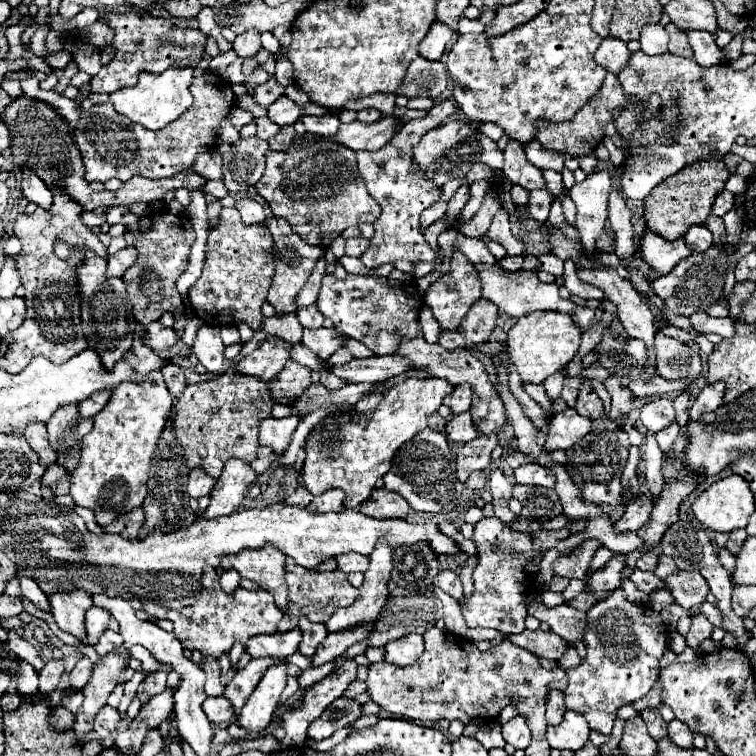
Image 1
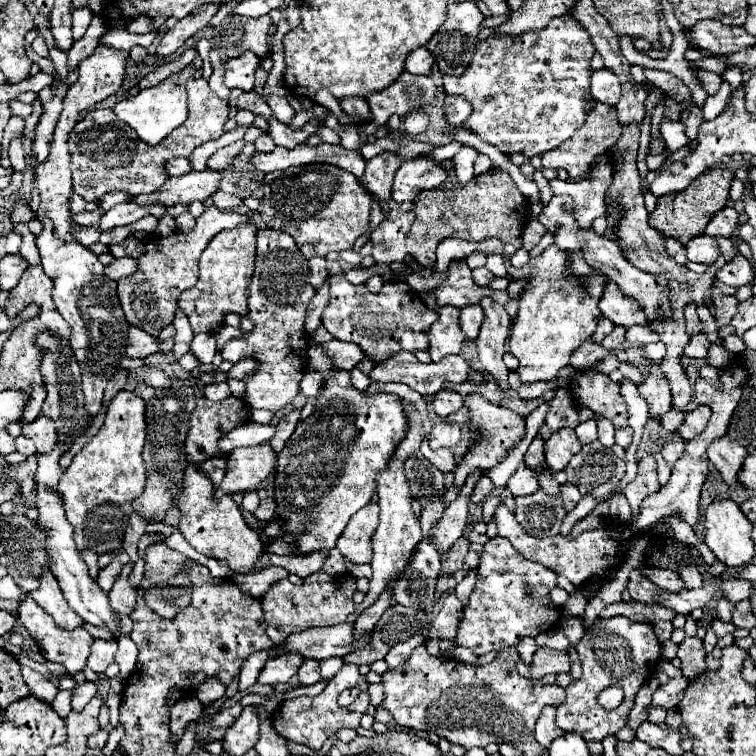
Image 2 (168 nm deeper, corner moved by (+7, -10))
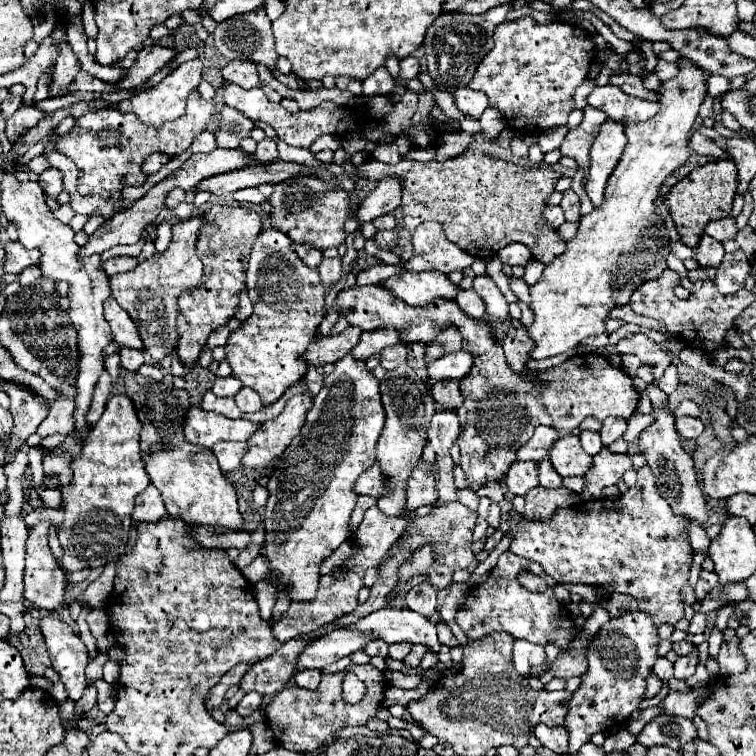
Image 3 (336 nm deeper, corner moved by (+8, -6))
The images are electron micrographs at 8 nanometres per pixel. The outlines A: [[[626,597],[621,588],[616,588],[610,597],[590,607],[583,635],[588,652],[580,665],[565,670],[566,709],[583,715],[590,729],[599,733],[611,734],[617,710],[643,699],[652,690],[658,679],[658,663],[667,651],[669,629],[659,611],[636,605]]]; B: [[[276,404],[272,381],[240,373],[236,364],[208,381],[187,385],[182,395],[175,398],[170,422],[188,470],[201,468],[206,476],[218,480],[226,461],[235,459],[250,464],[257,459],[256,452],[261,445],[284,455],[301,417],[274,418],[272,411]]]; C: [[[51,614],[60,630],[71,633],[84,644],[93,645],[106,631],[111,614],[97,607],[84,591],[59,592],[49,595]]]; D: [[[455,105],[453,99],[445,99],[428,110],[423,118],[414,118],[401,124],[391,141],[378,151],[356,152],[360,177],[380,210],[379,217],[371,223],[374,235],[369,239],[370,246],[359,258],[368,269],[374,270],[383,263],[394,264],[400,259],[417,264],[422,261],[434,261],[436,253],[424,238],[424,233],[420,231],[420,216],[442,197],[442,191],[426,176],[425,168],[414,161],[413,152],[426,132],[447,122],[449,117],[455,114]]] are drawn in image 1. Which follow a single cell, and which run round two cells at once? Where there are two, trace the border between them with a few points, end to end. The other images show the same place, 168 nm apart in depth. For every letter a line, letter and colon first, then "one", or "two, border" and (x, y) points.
A: one
B: two, border (272, 417), (269, 416), (259, 424), (258, 443), (260, 445)
C: two, border (94, 603), (84, 615), (86, 637), (82, 641)
D: one

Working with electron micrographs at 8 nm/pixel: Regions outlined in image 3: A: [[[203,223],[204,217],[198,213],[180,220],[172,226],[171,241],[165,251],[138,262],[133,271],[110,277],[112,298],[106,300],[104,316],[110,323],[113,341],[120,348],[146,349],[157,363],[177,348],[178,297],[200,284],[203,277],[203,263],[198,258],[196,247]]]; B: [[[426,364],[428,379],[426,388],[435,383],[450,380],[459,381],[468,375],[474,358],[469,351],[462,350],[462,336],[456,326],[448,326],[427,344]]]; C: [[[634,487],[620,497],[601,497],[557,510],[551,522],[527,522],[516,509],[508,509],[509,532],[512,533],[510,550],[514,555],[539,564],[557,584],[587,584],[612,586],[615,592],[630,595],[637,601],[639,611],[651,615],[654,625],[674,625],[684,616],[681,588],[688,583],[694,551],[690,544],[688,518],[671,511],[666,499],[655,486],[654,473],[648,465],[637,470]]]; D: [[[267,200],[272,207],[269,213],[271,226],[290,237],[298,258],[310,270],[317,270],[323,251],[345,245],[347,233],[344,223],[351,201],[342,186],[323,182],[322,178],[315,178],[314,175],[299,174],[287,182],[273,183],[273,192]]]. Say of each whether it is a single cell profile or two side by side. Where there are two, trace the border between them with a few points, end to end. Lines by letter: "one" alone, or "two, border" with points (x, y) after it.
A: two, border (112, 298), (129, 316), (137, 328), (143, 349)
B: two, border (461, 350), (448, 352), (427, 364)
C: one
D: two, border (293, 243), (298, 242), (311, 245), (322, 251)

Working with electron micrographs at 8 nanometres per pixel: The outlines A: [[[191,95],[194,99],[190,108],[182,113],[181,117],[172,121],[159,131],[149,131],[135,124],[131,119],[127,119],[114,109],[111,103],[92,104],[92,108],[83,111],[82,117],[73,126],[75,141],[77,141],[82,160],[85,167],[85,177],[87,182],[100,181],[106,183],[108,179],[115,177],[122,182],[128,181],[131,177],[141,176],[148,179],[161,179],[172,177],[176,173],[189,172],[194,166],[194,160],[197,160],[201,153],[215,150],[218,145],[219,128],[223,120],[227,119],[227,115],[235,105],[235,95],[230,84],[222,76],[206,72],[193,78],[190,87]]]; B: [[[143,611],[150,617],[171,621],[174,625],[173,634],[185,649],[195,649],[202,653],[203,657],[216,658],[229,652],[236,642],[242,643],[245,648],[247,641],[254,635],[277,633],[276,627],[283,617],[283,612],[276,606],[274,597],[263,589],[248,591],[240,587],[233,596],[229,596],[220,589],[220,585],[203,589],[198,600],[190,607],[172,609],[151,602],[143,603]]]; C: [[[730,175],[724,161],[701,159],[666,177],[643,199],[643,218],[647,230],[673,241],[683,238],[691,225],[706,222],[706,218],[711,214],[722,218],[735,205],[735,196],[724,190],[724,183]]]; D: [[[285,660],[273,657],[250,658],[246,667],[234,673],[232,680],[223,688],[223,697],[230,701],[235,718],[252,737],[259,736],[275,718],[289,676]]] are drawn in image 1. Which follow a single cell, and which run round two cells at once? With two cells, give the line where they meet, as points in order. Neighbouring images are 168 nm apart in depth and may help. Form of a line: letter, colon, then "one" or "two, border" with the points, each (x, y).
A: one
B: one
C: two, border (723, 190), (714, 198), (710, 207), (711, 213)
D: two, border (284, 662), (275, 661), (264, 670), (237, 718)

